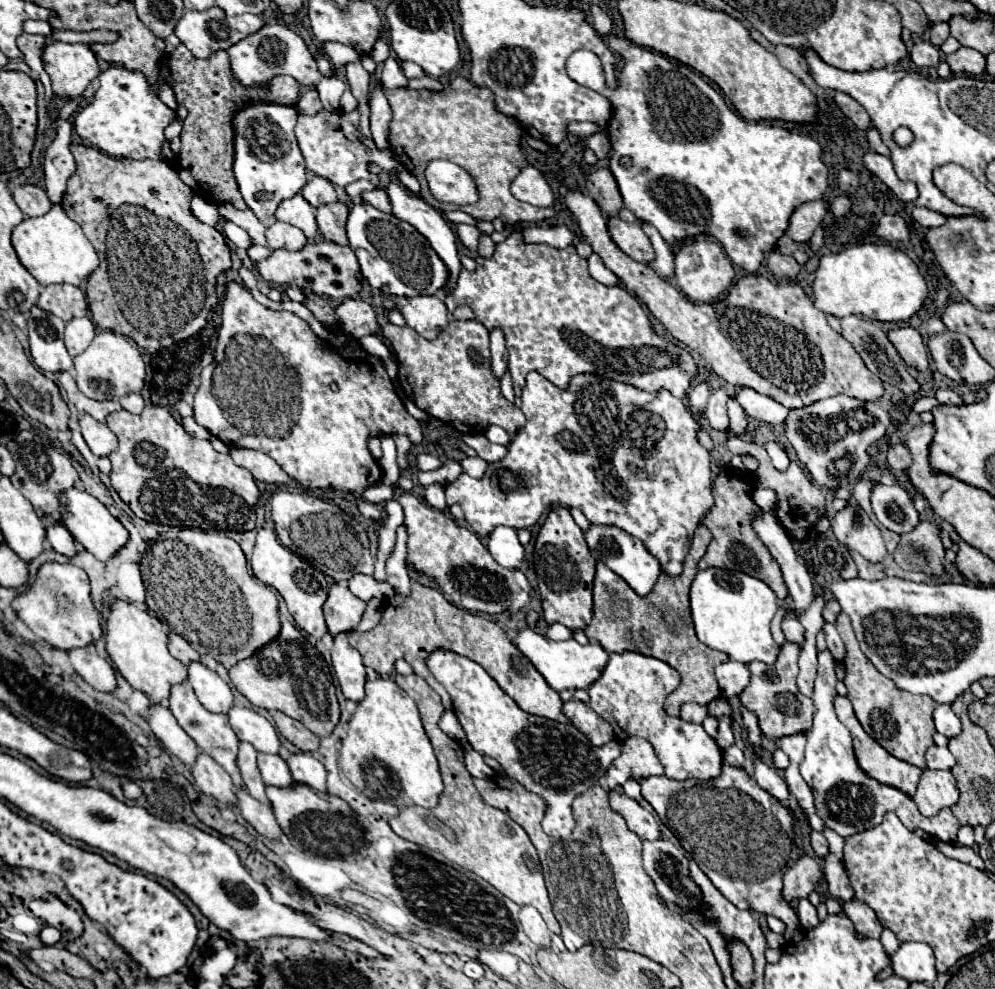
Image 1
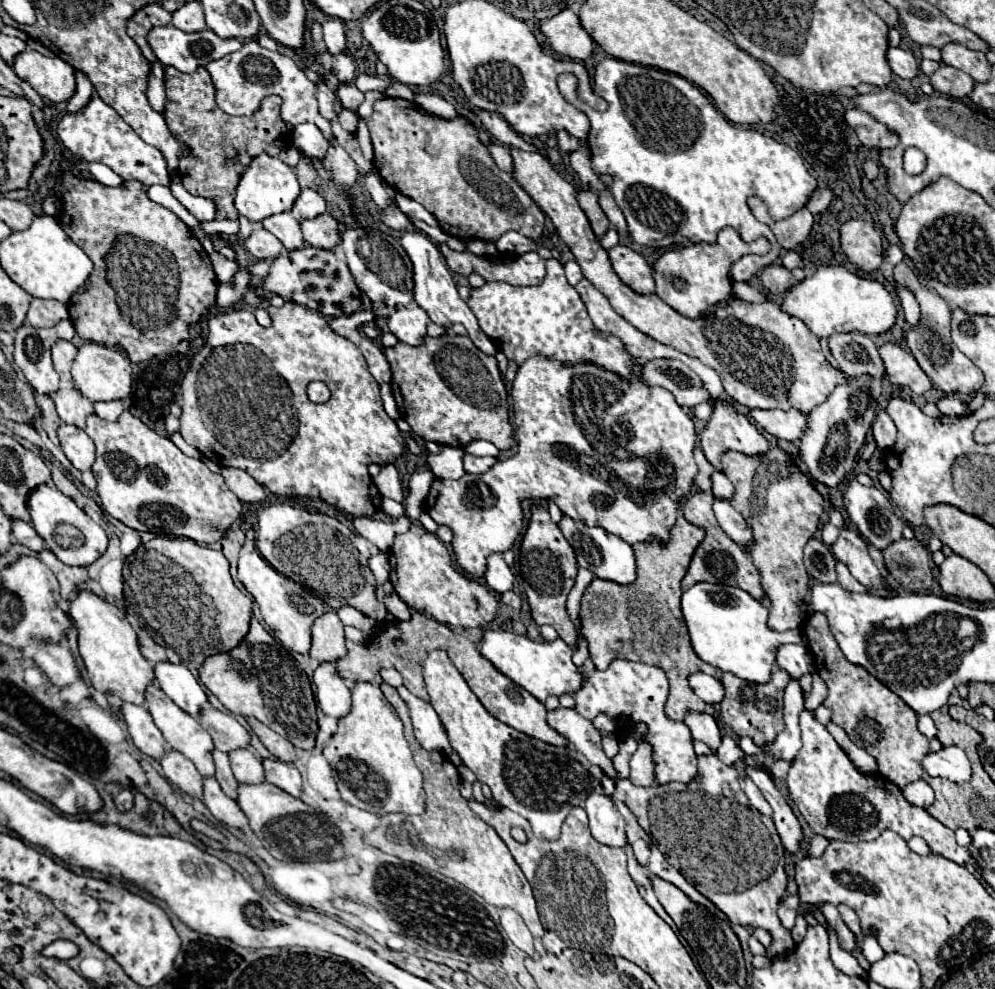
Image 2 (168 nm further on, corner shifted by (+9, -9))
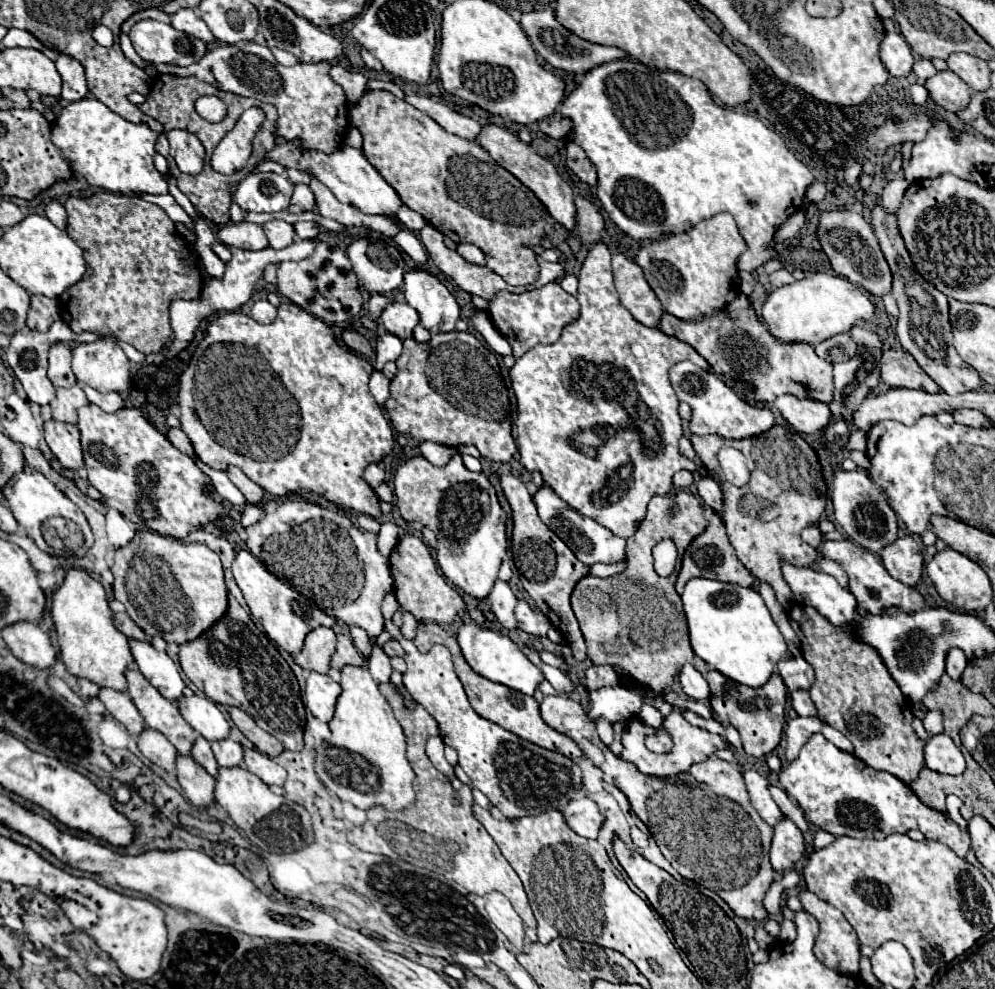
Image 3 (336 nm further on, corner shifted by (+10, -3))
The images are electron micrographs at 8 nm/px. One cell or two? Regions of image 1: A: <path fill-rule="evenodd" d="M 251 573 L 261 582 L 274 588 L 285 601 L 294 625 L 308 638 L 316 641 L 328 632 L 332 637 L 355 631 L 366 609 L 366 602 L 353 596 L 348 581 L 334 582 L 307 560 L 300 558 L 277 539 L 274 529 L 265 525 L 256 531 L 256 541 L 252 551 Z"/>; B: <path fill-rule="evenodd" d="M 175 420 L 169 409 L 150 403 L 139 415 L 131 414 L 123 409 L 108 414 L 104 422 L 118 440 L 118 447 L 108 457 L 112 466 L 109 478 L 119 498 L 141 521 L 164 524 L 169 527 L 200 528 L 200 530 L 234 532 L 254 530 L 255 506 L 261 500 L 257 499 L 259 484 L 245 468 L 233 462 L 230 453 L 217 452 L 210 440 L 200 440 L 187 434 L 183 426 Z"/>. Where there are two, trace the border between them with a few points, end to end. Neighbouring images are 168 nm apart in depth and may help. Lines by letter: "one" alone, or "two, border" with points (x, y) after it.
A: two, border (334, 582), (327, 590), (327, 596), (321, 609), (324, 624), (328, 631)
B: one

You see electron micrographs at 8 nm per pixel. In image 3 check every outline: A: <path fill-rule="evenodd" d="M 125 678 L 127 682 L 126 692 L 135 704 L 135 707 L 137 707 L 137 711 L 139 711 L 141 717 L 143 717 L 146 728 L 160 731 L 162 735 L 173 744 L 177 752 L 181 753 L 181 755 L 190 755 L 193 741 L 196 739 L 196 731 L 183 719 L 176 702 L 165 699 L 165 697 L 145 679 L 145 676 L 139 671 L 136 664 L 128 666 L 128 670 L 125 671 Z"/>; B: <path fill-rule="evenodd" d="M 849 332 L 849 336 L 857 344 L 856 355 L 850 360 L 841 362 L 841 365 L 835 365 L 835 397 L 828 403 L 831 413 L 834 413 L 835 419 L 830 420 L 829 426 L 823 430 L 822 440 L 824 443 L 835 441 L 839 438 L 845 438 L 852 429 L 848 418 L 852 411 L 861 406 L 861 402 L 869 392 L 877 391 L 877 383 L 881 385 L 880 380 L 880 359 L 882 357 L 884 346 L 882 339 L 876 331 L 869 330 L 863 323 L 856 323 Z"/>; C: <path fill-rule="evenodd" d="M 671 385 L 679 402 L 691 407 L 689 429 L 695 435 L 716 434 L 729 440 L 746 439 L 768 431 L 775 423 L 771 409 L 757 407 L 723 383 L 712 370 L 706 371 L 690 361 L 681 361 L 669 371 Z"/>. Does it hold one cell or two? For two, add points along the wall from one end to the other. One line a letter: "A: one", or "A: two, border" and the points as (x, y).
A: one
B: one
C: one

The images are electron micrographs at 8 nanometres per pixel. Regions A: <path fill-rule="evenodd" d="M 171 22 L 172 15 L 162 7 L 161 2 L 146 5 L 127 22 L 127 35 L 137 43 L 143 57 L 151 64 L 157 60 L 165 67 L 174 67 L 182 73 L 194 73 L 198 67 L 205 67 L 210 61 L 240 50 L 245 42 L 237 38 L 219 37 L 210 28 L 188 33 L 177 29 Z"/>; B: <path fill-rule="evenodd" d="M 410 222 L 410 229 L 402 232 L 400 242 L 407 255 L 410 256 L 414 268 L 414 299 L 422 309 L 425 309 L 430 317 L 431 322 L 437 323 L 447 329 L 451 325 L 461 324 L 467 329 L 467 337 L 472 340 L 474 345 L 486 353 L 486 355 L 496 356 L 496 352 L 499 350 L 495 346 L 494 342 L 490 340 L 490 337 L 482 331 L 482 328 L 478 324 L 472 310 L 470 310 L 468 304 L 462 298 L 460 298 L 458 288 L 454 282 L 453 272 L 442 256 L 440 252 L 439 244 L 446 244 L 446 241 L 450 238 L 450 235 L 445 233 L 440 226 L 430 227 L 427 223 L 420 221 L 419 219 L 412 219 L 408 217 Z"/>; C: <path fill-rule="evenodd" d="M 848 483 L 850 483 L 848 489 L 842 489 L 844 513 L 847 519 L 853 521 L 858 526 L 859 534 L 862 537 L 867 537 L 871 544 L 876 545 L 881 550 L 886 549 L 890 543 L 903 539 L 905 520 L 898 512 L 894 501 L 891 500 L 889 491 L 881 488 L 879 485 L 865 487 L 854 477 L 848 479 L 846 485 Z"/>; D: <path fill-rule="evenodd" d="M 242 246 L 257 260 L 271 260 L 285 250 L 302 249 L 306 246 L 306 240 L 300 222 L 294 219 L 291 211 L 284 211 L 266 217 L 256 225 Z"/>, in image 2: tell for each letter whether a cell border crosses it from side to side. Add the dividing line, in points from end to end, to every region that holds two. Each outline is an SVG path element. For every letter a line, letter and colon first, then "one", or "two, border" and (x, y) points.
A: two, border (170, 25), (156, 25), (147, 34), (147, 42), (156, 59)
B: two, border (410, 227), (421, 230), (438, 244)
C: one
D: two, border (258, 224), (269, 230), (285, 249)

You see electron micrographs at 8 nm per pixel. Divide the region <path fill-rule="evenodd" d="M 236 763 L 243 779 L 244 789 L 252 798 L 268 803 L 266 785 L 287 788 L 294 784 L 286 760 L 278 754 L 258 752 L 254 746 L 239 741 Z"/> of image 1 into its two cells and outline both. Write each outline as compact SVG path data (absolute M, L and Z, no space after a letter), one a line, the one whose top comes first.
M239 741L238 753L236 753L236 763L239 773L243 779L244 789L252 798L259 800L263 804L268 803L265 795L266 784L263 783L256 763L258 750L251 744Z
M258 752L256 763L266 785L287 788L288 785L294 784L286 760L278 754Z

